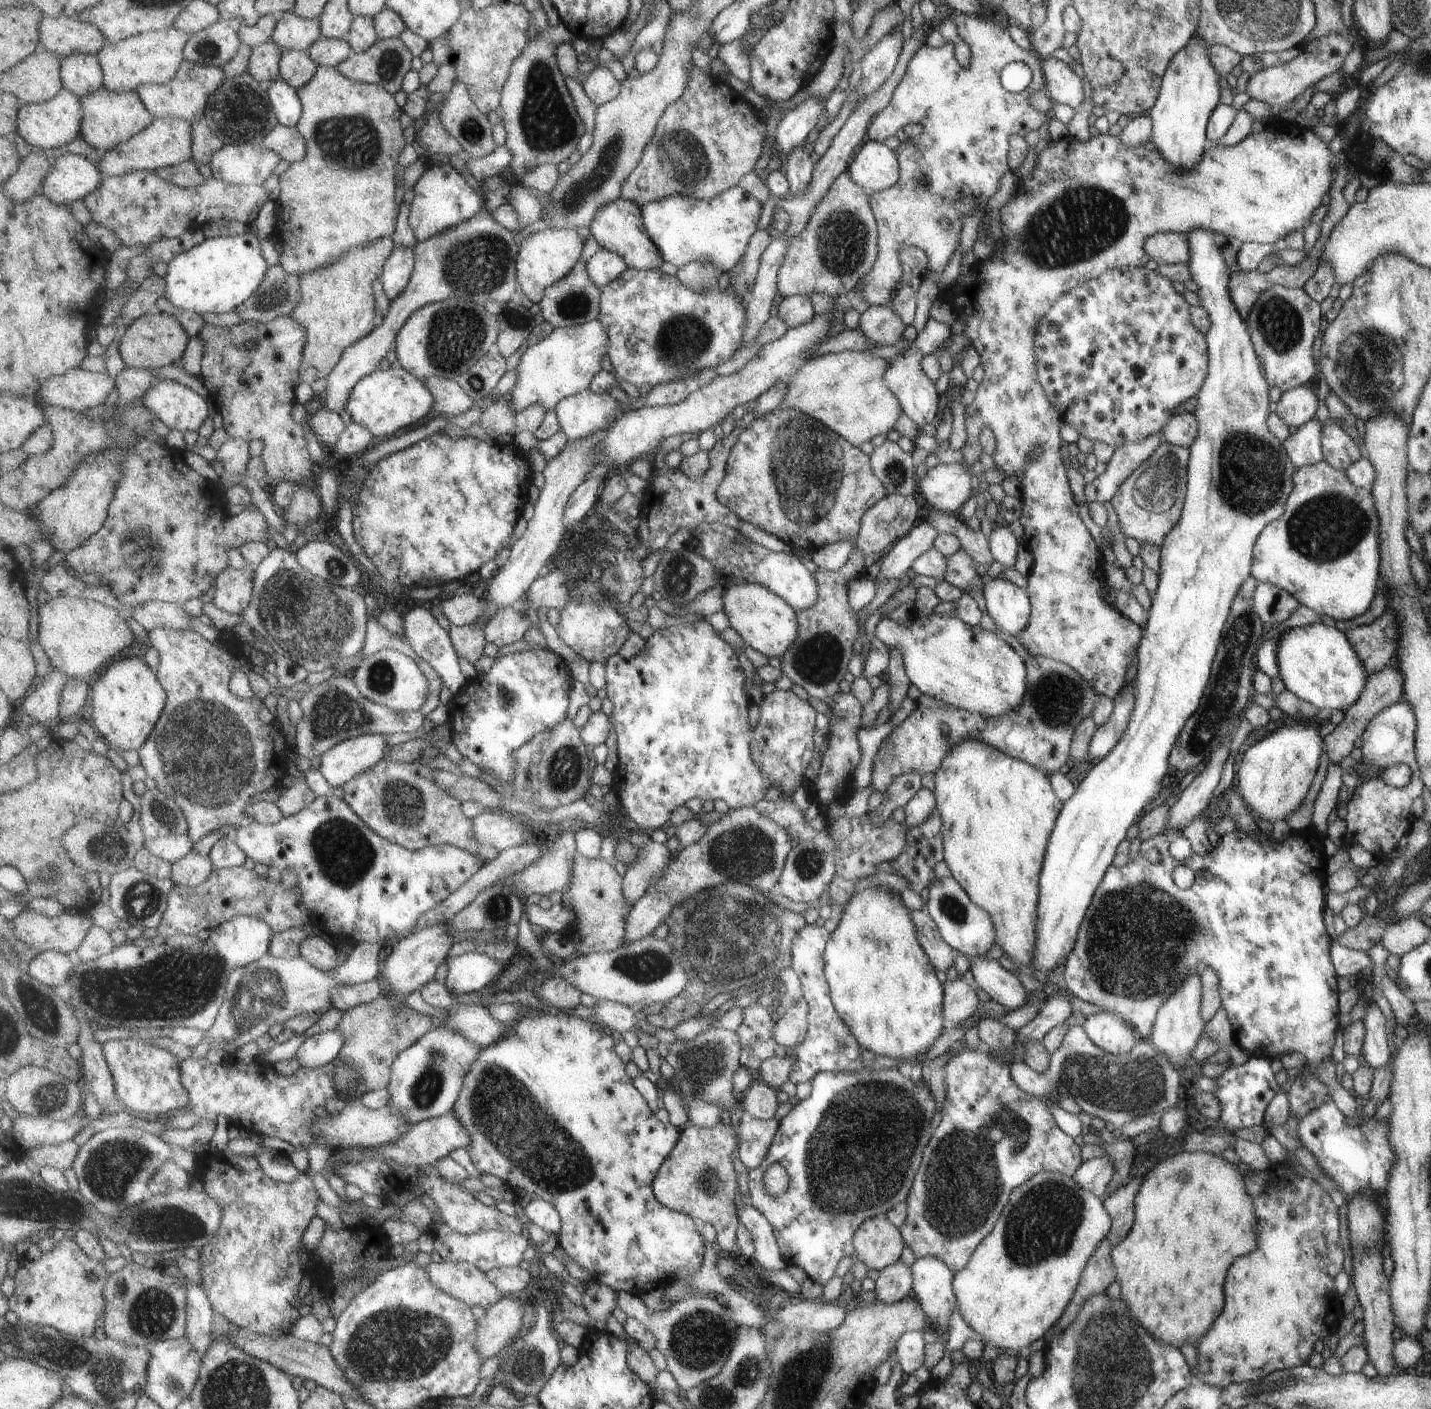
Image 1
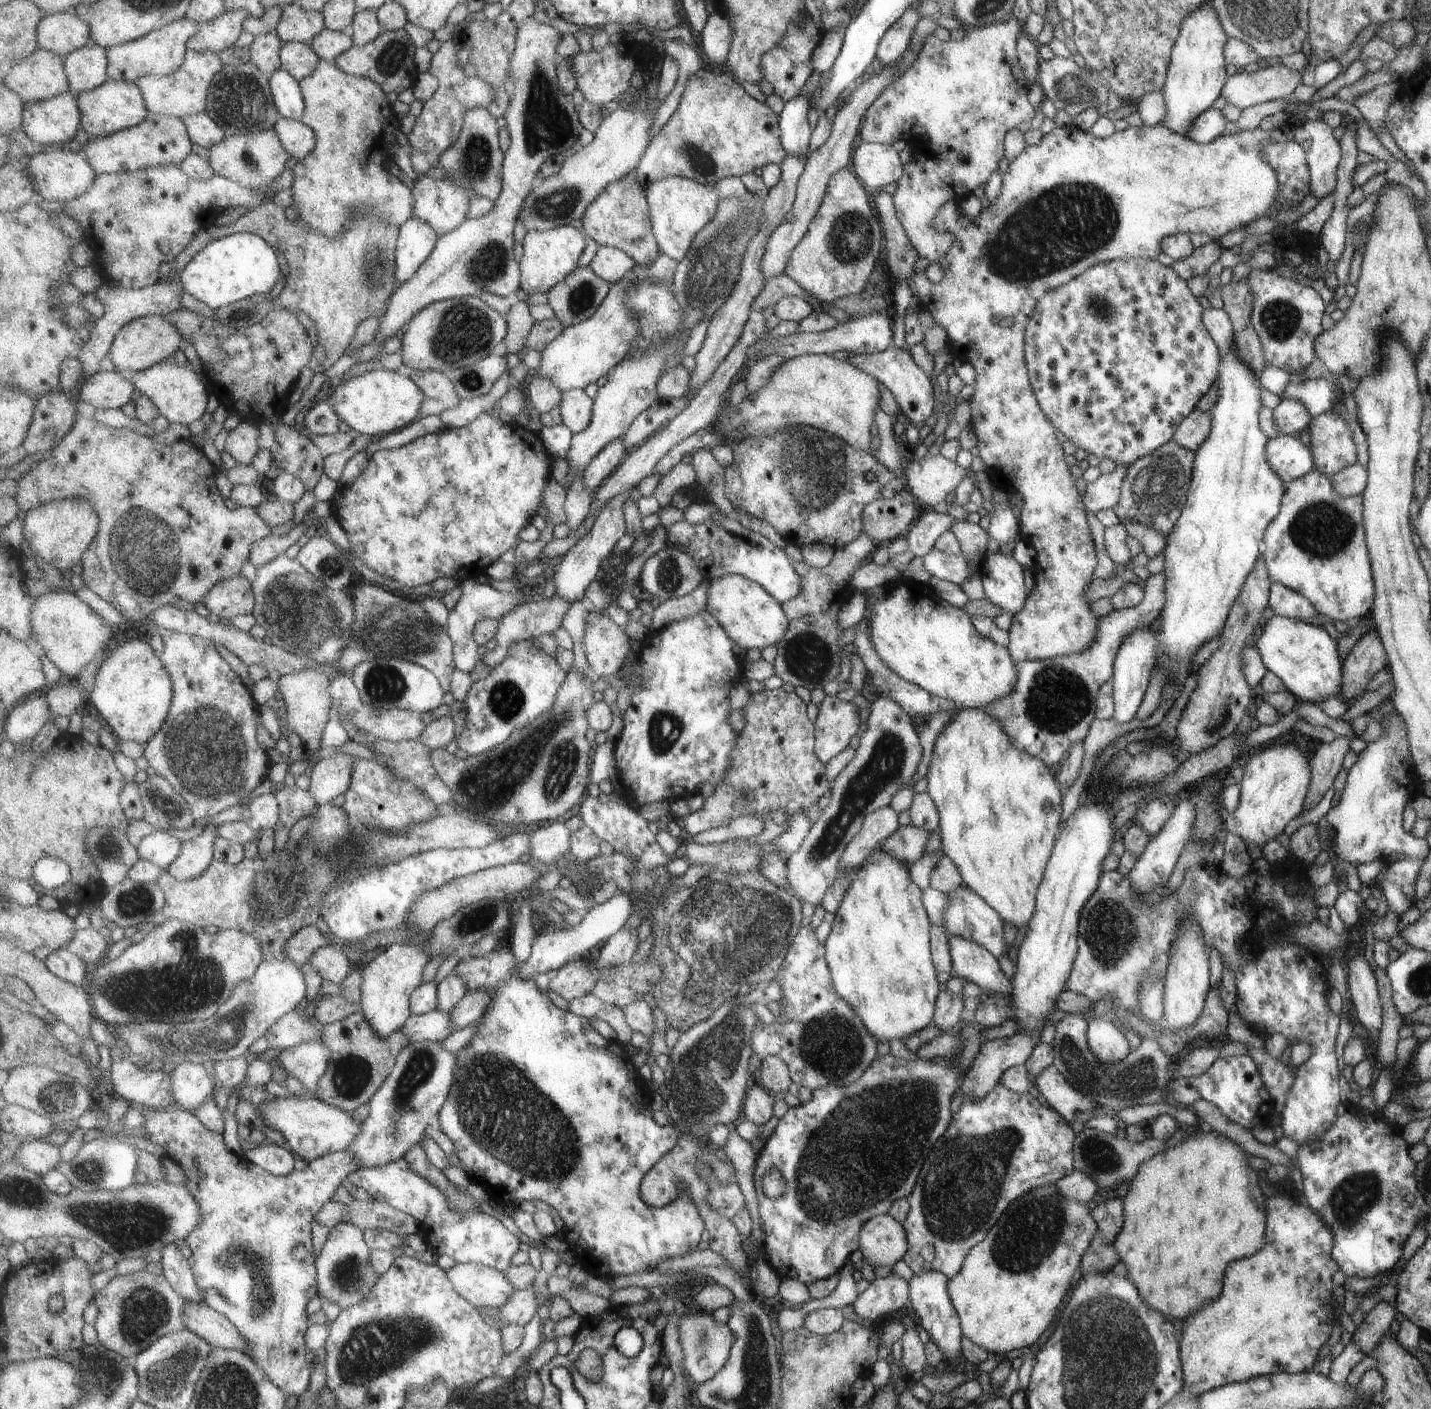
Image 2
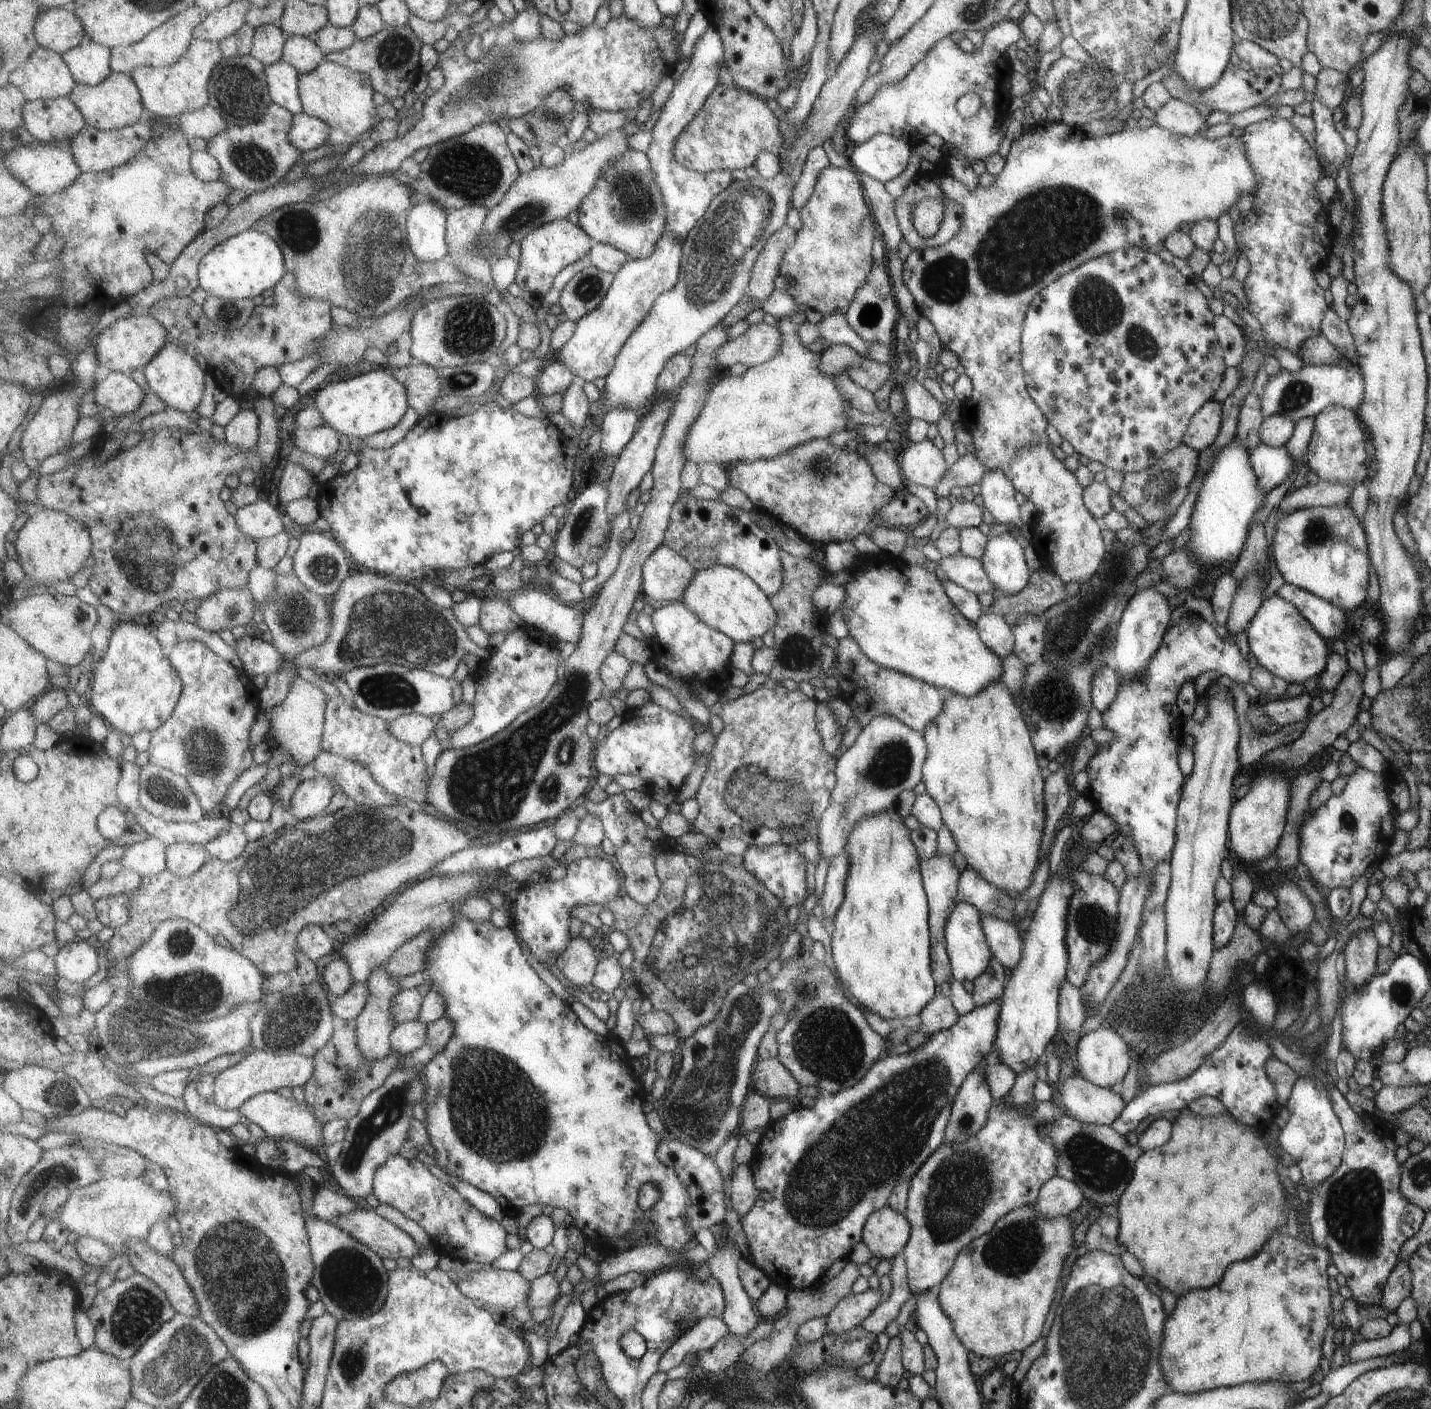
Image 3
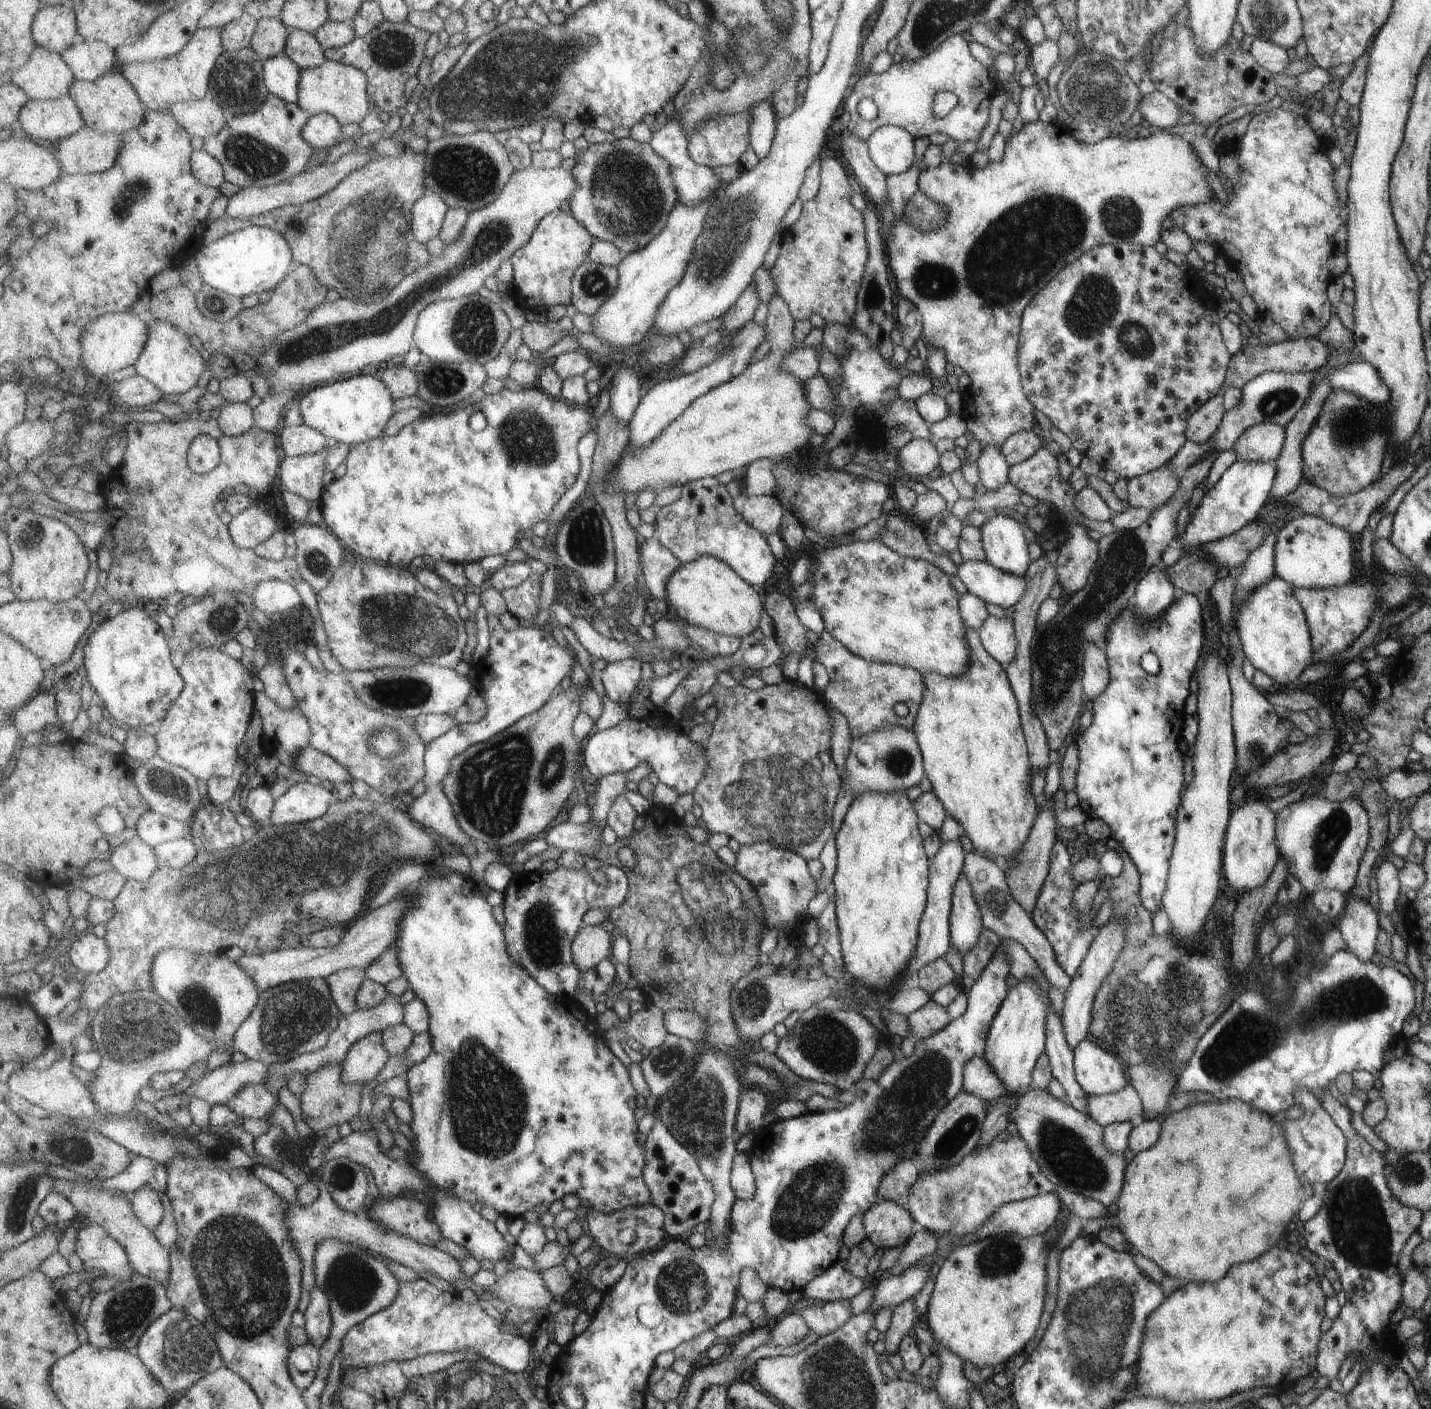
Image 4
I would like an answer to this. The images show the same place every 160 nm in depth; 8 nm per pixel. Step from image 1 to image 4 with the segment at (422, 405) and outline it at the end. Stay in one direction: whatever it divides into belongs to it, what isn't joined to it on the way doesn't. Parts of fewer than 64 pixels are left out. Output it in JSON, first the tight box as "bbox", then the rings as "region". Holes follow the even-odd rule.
{"bbox":[299,375,396,446],"region":[[[358,375],[315,387],[299,400],[304,424],[321,431],[329,440],[349,446],[373,440],[384,434],[396,413],[390,388],[377,375]]]}

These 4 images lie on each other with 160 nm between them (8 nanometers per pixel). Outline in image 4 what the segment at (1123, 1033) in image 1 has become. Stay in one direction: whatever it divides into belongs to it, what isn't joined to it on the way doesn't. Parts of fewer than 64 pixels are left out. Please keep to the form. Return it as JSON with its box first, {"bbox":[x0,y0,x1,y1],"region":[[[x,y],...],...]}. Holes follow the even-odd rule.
{"bbox":[1072,1038,1127,1096],"region":[[[1085,1038],[1072,1048],[1074,1077],[1085,1095],[1099,1096],[1121,1090],[1127,1080],[1121,1072],[1121,1059]]]}

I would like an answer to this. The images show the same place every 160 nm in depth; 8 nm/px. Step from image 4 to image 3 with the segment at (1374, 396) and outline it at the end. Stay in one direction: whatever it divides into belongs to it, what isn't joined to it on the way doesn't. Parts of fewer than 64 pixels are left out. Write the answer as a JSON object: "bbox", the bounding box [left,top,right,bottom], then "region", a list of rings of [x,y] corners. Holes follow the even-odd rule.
{"bbox":[1258,364,1365,422],"region":[[[1338,364],[1303,365],[1297,371],[1281,368],[1273,376],[1268,377],[1261,395],[1258,396],[1260,411],[1265,417],[1277,413],[1295,422],[1303,417],[1314,417],[1329,405],[1357,410],[1363,398],[1364,385],[1365,379],[1357,364],[1351,364],[1349,368]]]}

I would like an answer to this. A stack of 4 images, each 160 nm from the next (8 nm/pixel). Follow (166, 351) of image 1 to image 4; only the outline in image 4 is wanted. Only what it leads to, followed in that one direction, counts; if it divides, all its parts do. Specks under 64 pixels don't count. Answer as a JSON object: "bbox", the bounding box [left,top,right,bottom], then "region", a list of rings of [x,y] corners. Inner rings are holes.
{"bbox":[82,313,150,379],"region":[[[105,313],[98,316],[82,332],[82,362],[97,379],[103,374],[109,376],[113,371],[120,371],[126,366],[135,365],[146,348],[150,337],[148,322],[144,322],[132,313]]]}

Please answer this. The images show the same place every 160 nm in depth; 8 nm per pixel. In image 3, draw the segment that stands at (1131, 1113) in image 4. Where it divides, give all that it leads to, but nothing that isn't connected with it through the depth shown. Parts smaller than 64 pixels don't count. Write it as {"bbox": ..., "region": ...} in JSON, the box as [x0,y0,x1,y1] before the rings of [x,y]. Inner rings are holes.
{"bbox":[1055,1076,1126,1125],"region":[[[1079,1076],[1055,1085],[1063,1110],[1079,1123],[1110,1125],[1126,1108],[1115,1089],[1095,1086]]]}

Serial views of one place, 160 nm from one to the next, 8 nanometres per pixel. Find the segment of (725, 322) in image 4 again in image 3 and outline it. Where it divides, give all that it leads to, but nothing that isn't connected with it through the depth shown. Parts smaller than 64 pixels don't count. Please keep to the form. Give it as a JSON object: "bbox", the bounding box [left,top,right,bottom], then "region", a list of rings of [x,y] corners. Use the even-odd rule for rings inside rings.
{"bbox":[743,224,796,308],"region":[[[783,224],[767,238],[751,267],[752,276],[743,300],[759,308],[774,289],[774,278],[778,274],[778,264],[788,246],[794,243],[796,231]]]}

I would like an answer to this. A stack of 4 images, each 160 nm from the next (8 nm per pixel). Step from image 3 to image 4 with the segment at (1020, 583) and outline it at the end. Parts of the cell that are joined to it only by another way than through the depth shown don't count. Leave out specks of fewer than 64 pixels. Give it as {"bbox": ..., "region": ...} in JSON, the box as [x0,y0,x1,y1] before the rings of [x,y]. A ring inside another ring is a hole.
{"bbox":[980,513,1029,576],"region":[[[991,513],[980,530],[986,561],[1009,574],[1024,576],[1029,566],[1029,554],[1023,528],[1010,517]]]}

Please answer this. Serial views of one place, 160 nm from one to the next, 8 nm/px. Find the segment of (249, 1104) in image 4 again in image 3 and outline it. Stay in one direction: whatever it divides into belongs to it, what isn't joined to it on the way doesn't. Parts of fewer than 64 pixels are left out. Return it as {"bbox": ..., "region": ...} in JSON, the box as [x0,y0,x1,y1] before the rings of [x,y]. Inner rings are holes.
{"bbox":[238,1091,326,1150],"region":[[[265,1091],[256,1094],[238,1109],[242,1116],[263,1129],[267,1138],[282,1141],[291,1137],[297,1139],[307,1148],[318,1145],[320,1150],[326,1144],[324,1138],[325,1123],[320,1122],[318,1115],[314,1113],[314,1108],[310,1107],[305,1101],[301,1103],[293,1098],[284,1098],[275,1091]]]}

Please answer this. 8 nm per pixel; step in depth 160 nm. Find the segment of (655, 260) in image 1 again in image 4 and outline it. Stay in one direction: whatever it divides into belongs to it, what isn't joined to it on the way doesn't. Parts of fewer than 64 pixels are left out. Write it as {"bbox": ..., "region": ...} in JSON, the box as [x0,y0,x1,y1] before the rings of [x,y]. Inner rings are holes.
{"bbox":[568,136,680,255],"region":[[[631,136],[587,146],[572,170],[578,182],[578,189],[568,201],[572,213],[591,231],[595,239],[615,244],[625,255],[643,250],[653,242],[666,228],[671,211],[680,200],[670,162],[657,154],[651,143],[639,142]]]}

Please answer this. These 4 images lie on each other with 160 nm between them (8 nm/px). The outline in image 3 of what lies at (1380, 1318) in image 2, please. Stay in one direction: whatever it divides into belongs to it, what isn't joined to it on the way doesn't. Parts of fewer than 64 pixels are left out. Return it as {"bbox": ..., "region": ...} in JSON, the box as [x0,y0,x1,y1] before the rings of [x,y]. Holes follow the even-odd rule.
{"bbox":[1379,1260,1412,1312],"region":[[[1398,1260],[1390,1276],[1387,1277],[1385,1287],[1382,1290],[1382,1301],[1379,1305],[1394,1312],[1397,1305],[1405,1296],[1410,1295],[1412,1289],[1411,1273],[1406,1260]]]}

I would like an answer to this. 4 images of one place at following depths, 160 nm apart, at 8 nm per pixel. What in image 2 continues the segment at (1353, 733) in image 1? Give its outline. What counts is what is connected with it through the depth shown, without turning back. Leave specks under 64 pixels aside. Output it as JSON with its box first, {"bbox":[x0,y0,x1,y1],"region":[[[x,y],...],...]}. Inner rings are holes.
{"bbox":[1303,736,1351,810],"region":[[[1335,736],[1329,743],[1321,743],[1319,748],[1314,752],[1311,760],[1311,776],[1309,788],[1306,790],[1306,796],[1303,800],[1303,810],[1313,808],[1324,795],[1328,788],[1332,787],[1334,776],[1339,772],[1342,766],[1343,755],[1347,752],[1348,742],[1351,737]]]}

